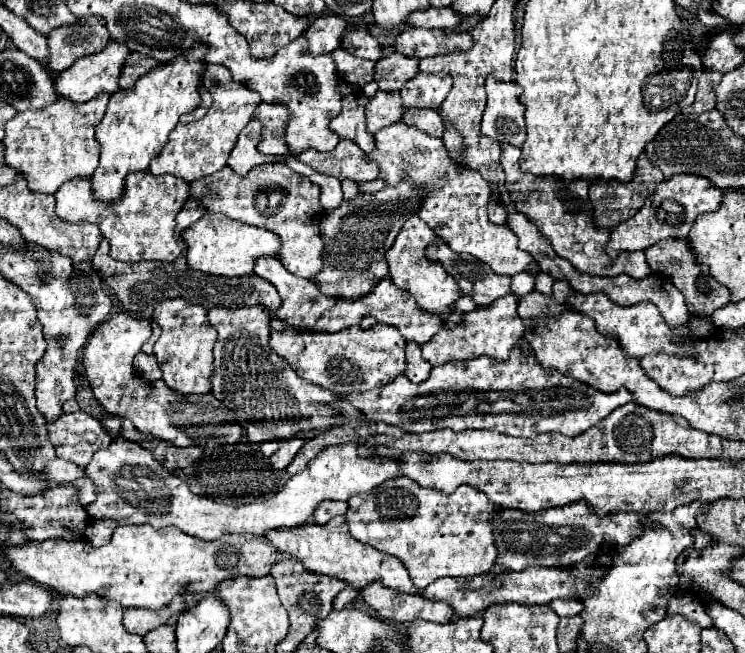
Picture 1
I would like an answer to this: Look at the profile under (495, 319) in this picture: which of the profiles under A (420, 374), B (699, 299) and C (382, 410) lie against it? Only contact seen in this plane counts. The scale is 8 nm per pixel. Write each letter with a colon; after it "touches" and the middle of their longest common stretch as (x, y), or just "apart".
A: touches (424, 358)
B: apart
C: touches (481, 355)

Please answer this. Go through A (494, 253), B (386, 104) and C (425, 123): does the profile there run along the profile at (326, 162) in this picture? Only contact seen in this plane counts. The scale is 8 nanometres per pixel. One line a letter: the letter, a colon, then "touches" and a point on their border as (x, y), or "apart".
A: touches (375, 162)
B: apart
C: apart

